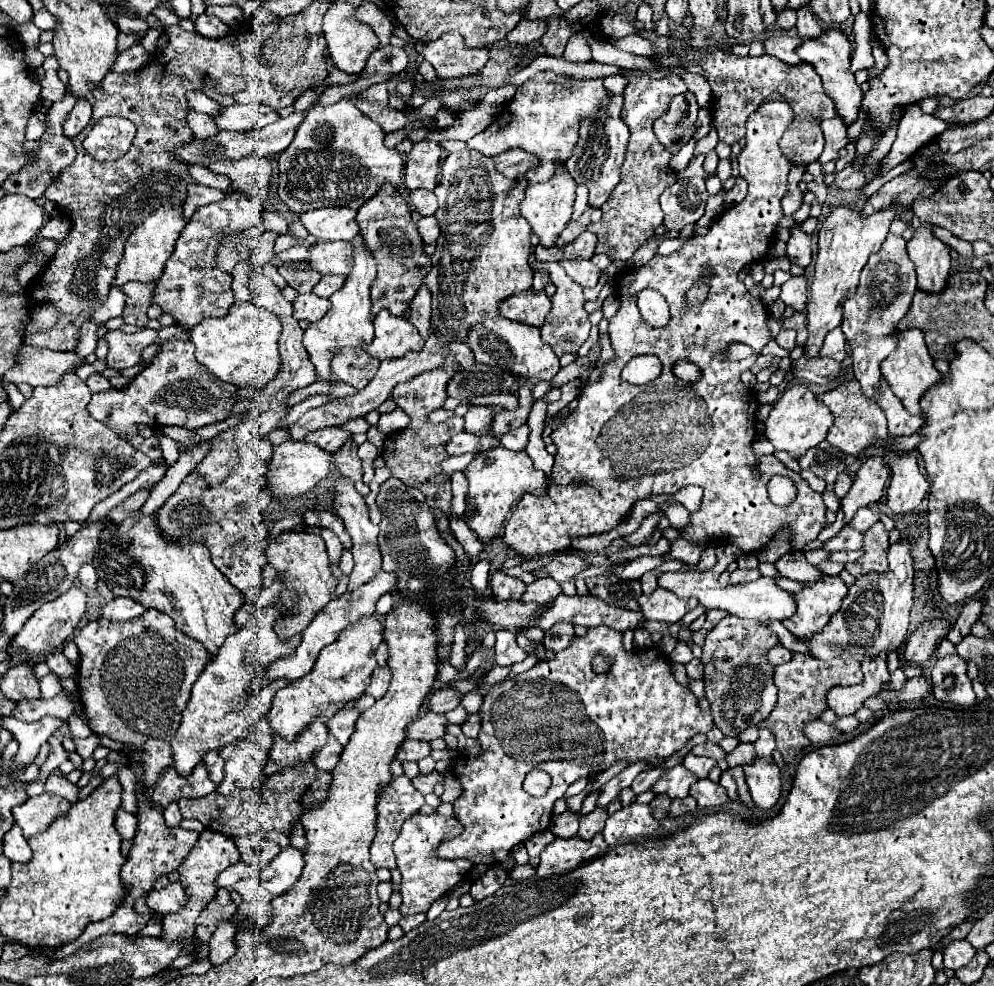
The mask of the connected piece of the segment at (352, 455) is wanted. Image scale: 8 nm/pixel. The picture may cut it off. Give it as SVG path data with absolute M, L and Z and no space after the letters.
M347 440L337 452L335 452L335 468L349 478L351 482L357 482L363 478L363 470L361 470L361 460L357 456L357 444L353 444L351 440Z

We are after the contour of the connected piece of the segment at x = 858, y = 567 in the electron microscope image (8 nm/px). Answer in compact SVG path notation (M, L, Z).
M881 522L877 526L871 526L865 532L865 556L857 560L855 564L847 564L845 570L851 572L855 578L861 578L871 572L887 572L889 562L887 562L887 550L889 550L889 532L883 528Z

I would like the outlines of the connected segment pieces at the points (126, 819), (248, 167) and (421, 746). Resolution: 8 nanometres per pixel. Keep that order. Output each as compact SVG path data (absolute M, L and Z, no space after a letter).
M119 808L115 812L115 828L117 828L121 838L131 840L135 836L135 832L137 832L137 818L133 814L125 812L123 808Z
M267 158L212 162L209 168L217 174L229 176L235 190L253 194L261 202L263 210L267 208L267 184L271 180L271 162Z
M405 740L401 750L397 752L397 760L399 762L419 762L423 760L425 756L429 756L431 752L431 746L429 742L421 742L421 740Z

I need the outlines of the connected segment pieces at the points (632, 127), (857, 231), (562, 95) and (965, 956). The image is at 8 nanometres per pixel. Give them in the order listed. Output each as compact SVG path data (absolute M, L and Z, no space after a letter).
M625 76L629 80L625 88L623 122L627 124L631 138L627 146L627 158L621 166L621 182L615 186L607 202L601 206L603 218L591 224L587 230L597 236L597 254L605 252L611 260L629 262L635 250L653 238L655 228L663 224L663 214L659 208L659 196L665 188L677 182L677 172L669 166L671 152L657 140L653 132L653 122L669 110L673 96L687 92L687 84L679 76L665 76L661 80L651 80L647 76Z
M839 206L821 224L815 276L811 282L811 300L807 302L807 342L803 346L807 358L817 358L827 332L841 326L843 302L855 294L859 274L867 264L869 254L881 250L889 232L889 224L895 220L895 216L897 210L883 210L881 214L873 214L873 218L863 220L861 214L849 206Z
M551 70L539 72L517 88L517 94L509 102L507 110L501 112L487 130L473 136L467 142L467 148L489 157L511 148L521 148L529 154L535 154L539 164L533 170L521 174L517 182L547 182L549 178L553 178L557 164L563 164L573 154L573 148L579 140L581 120L595 118L601 108L607 108L609 96L611 92L603 86L603 80L581 80L567 74L555 74Z
M955 940L943 950L945 968L951 968L951 970L967 966L973 956L975 956L975 948L967 940Z

